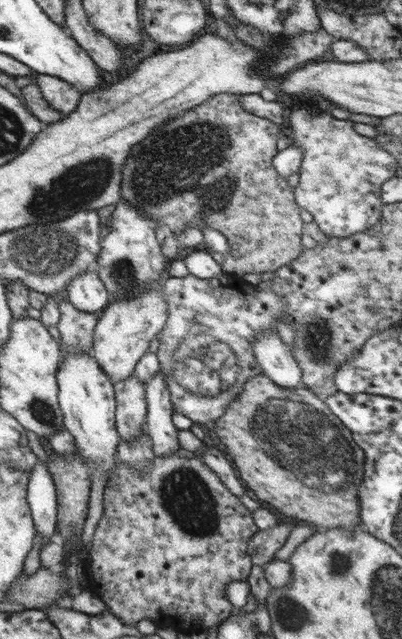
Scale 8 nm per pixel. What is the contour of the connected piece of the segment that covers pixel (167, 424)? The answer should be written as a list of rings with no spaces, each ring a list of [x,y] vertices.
[[[161,367],[157,374],[144,383],[148,404],[146,414],[147,433],[152,440],[153,452],[159,456],[173,456],[181,450],[179,429],[173,425],[170,392],[165,384],[165,374]]]

